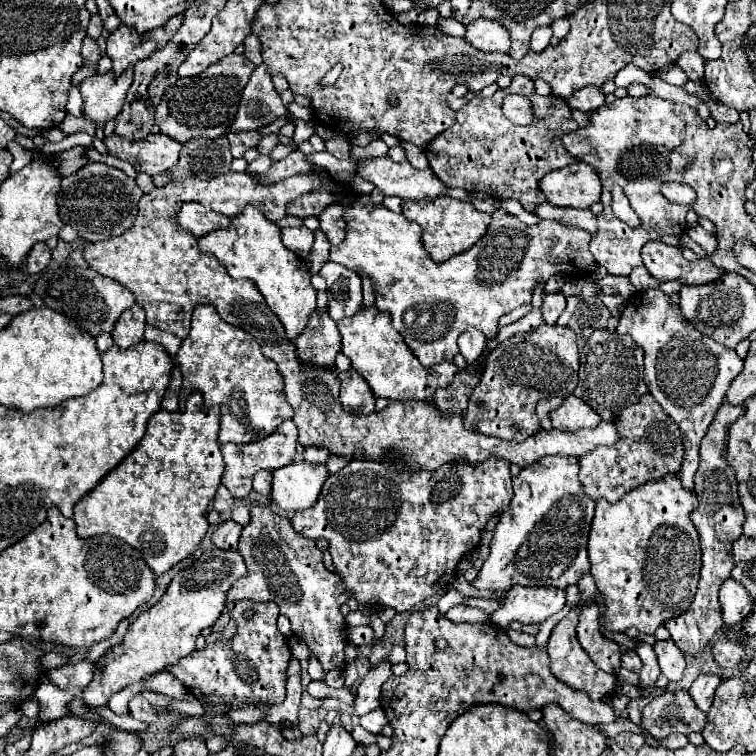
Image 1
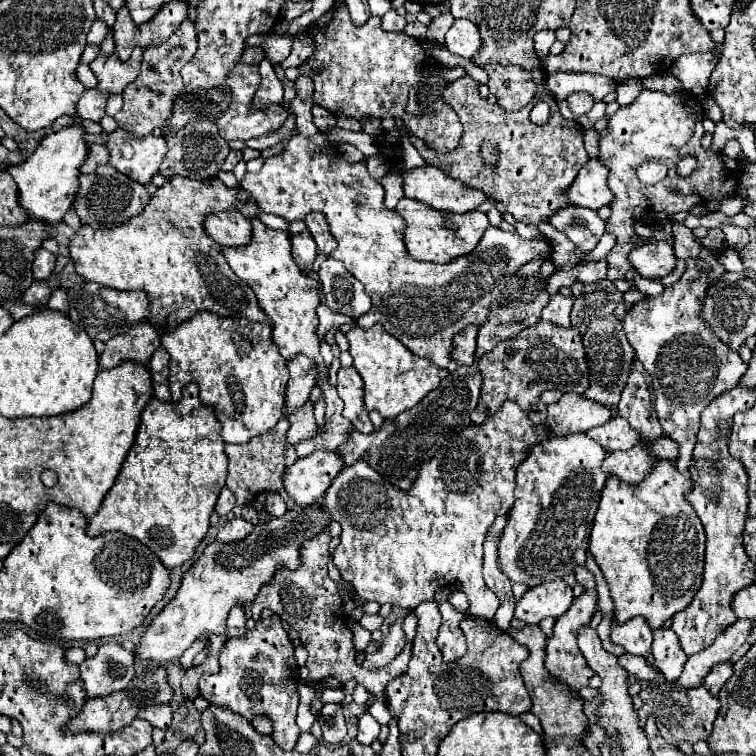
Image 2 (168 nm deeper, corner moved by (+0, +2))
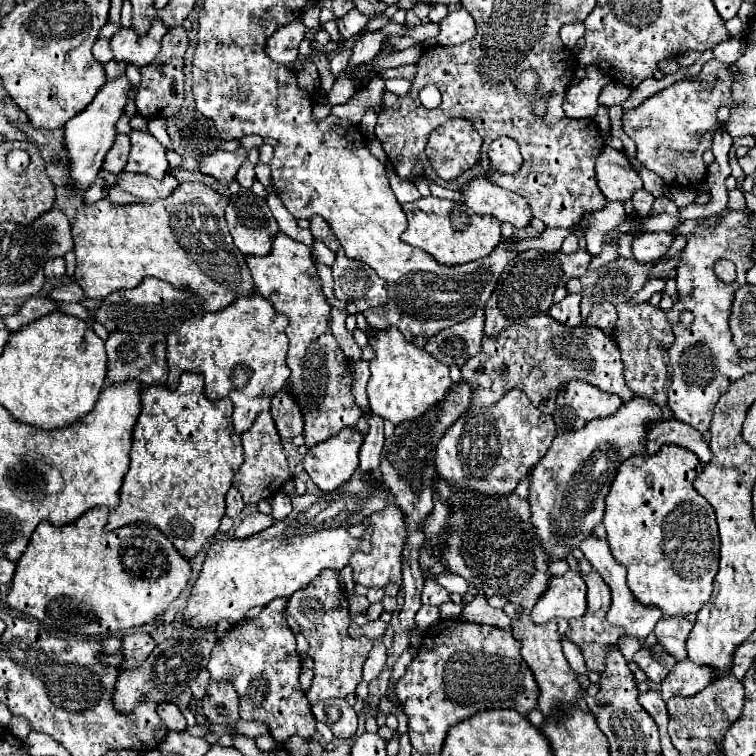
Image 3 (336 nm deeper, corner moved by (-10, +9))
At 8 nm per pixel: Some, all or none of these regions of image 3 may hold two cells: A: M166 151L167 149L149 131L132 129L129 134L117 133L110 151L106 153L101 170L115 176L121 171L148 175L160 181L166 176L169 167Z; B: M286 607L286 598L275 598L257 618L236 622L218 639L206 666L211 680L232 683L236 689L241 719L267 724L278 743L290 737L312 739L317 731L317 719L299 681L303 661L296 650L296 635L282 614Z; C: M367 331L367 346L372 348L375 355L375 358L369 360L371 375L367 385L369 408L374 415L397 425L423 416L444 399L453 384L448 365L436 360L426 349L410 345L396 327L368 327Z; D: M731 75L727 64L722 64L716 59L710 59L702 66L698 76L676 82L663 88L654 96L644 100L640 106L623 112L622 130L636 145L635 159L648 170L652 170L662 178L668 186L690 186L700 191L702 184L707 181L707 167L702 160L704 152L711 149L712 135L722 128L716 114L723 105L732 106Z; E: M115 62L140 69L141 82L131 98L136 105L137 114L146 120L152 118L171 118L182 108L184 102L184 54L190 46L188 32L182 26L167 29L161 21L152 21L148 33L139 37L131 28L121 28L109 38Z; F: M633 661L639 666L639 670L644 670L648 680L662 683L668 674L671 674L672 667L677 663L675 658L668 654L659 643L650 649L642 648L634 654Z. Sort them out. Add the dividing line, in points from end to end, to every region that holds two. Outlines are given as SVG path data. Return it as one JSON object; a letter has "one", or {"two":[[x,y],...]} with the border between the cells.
{"A":{"two":[[128,134],[130,149],[126,163],[122,168],[123,170]]},"B":"one","C":"one","D":"one","E":{"two":[[168,29],[161,37],[156,55],[147,65],[140,69]]},"F":"one"}

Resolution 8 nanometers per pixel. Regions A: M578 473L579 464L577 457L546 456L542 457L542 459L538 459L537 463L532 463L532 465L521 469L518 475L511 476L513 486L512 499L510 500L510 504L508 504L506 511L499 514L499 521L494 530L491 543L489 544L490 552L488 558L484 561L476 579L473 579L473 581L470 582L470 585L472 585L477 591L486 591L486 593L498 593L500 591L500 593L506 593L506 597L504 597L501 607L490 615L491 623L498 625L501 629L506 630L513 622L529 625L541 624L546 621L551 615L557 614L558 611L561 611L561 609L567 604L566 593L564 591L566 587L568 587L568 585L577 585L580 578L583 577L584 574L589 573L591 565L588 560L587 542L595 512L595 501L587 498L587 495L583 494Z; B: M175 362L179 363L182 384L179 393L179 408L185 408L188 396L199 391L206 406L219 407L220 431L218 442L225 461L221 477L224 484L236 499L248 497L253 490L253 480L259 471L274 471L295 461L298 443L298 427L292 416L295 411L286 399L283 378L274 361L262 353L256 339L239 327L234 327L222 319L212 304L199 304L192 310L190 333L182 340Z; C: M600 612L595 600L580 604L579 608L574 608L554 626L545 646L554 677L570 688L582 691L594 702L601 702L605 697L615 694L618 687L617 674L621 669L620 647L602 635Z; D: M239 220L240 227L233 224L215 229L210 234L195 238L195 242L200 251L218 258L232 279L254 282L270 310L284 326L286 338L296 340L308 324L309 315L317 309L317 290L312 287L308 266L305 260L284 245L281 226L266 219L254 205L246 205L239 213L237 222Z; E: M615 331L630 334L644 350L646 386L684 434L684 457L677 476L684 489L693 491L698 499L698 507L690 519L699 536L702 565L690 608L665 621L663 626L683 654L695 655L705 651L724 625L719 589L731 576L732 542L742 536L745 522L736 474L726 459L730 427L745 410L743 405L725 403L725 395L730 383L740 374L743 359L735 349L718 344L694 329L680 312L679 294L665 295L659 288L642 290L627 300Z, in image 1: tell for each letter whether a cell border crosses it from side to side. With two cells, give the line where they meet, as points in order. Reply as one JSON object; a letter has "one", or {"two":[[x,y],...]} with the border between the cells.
{"A":{"two":[[563,590],[551,585],[523,586],[521,584],[514,584],[507,592]]},"B":{"two":[[291,419],[287,418],[271,434],[254,442],[239,444],[225,442],[221,444]]},"C":{"two":[[579,608],[575,627],[576,638],[579,644],[597,666],[607,672],[616,674]]},"D":"one","E":{"two":[[724,402],[718,407],[699,442],[699,467],[693,477],[693,492]]}}

